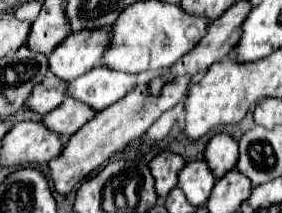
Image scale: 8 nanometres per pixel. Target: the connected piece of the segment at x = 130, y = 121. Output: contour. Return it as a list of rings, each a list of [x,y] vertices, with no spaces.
[[[181,76],[169,84],[165,84],[165,88],[161,90],[161,96],[151,96],[149,94],[149,86],[137,86],[133,88],[127,96],[123,96],[117,104],[111,104],[109,108],[97,112],[93,116],[93,120],[89,120],[85,126],[81,126],[75,134],[69,136],[69,140],[65,142],[65,148],[61,150],[61,154],[51,160],[49,166],[49,178],[55,186],[55,190],[59,194],[67,194],[75,188],[77,182],[85,180],[93,170],[97,170],[99,166],[103,166],[107,160],[113,158],[113,152],[123,150],[133,138],[139,138],[147,132],[147,128],[169,108],[173,108],[177,102],[181,102],[181,98],[185,96],[189,88],[189,78]]]

